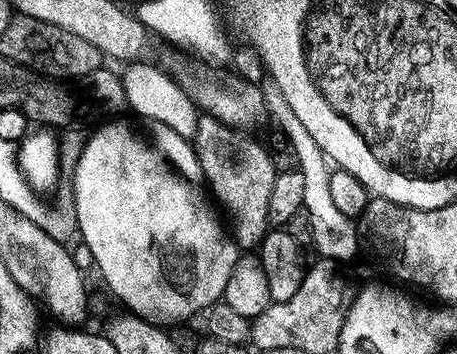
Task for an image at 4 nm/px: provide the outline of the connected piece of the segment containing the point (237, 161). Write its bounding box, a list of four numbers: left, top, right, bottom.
[192,112,276,252]

